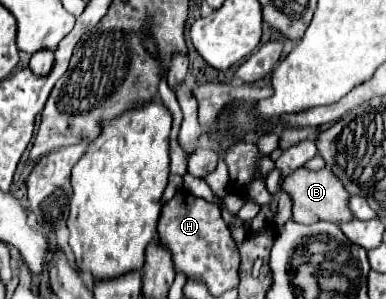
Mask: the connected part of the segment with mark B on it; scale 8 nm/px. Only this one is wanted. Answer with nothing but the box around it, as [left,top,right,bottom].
[282,167,354,225]

